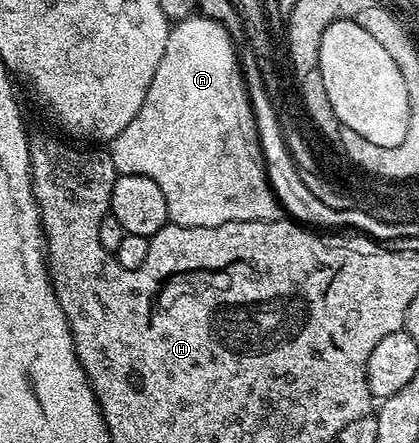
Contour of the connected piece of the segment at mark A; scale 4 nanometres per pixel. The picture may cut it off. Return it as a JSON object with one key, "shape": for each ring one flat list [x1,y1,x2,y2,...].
{"shape":[[193,17,191,19,181,19,169,30,166,49,162,53,162,61,158,61,158,69,154,69,154,81,150,81,150,89,146,89,146,101,142,109,118,133,116,138,111,140,110,154,114,161,114,169,117,175,141,175,150,177,158,189,162,189,162,197,166,197,166,209,171,222,183,227,213,227,222,225,230,221,274,221,281,218,282,208,276,199,276,194,272,192,272,187,268,183,268,172,264,166,264,154,260,148,260,130,256,128,256,115,252,112,252,103,248,100,248,88,244,85,244,77,240,73,240,60,237,48,234,46,231,37,214,21,203,17]]}

